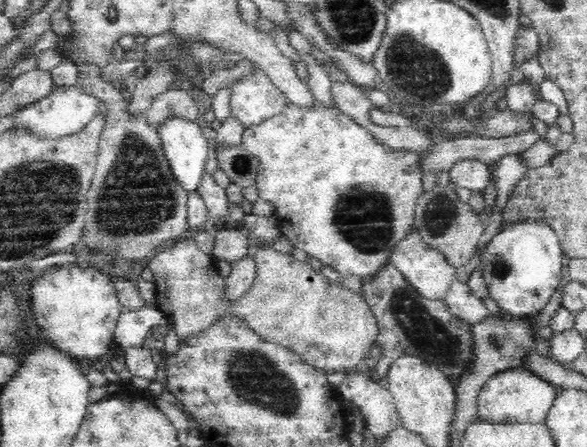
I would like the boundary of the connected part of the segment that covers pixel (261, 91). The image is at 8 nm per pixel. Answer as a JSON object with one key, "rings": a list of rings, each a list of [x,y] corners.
{"rings":[[[256,64],[254,67],[251,73],[228,83],[227,105],[246,127],[279,114],[286,107],[285,94],[272,82],[265,70],[259,69]]]}

